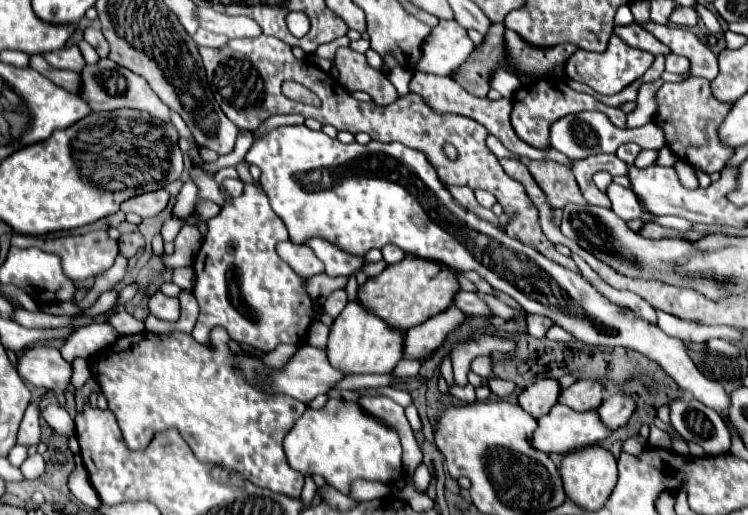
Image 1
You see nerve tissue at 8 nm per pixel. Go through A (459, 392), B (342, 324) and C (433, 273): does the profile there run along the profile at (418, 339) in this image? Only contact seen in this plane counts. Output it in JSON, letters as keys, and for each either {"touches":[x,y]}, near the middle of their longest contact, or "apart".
{"A":"apart","B":{"touches":[402,345]},"C":{"touches":[428,318]}}

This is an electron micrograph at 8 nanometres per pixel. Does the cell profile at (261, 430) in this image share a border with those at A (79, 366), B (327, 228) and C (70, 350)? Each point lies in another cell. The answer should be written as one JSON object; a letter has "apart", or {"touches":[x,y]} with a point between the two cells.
{"A":{"touches":[90,368]},"B":"apart","C":{"touches":[105,349]}}

